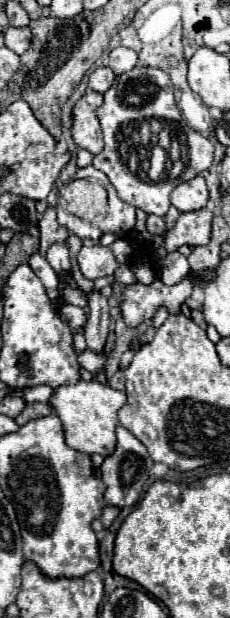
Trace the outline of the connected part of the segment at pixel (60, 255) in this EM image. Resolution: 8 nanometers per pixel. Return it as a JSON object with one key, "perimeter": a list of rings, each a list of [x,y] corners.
{"perimeter":[[[56,242],[54,246],[50,246],[50,250],[46,252],[46,260],[50,262],[50,266],[56,272],[60,272],[60,270],[70,272],[70,258],[68,258],[68,246],[66,244]]]}

